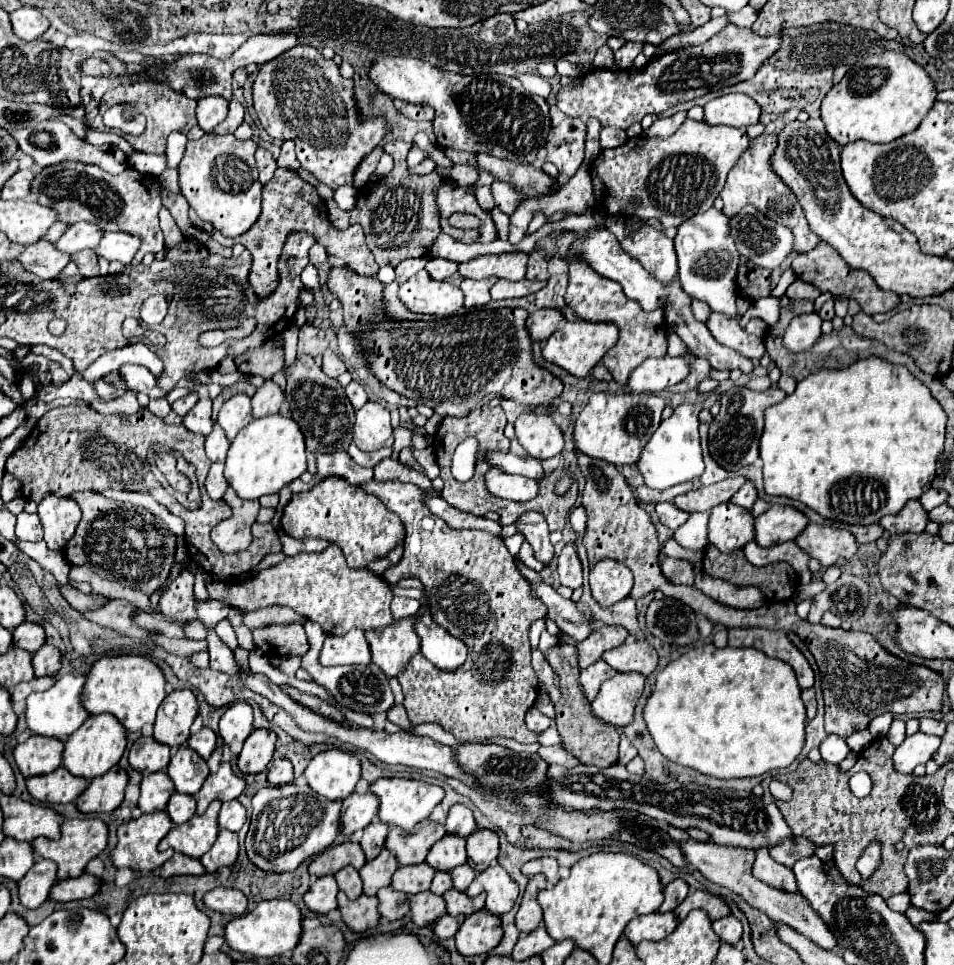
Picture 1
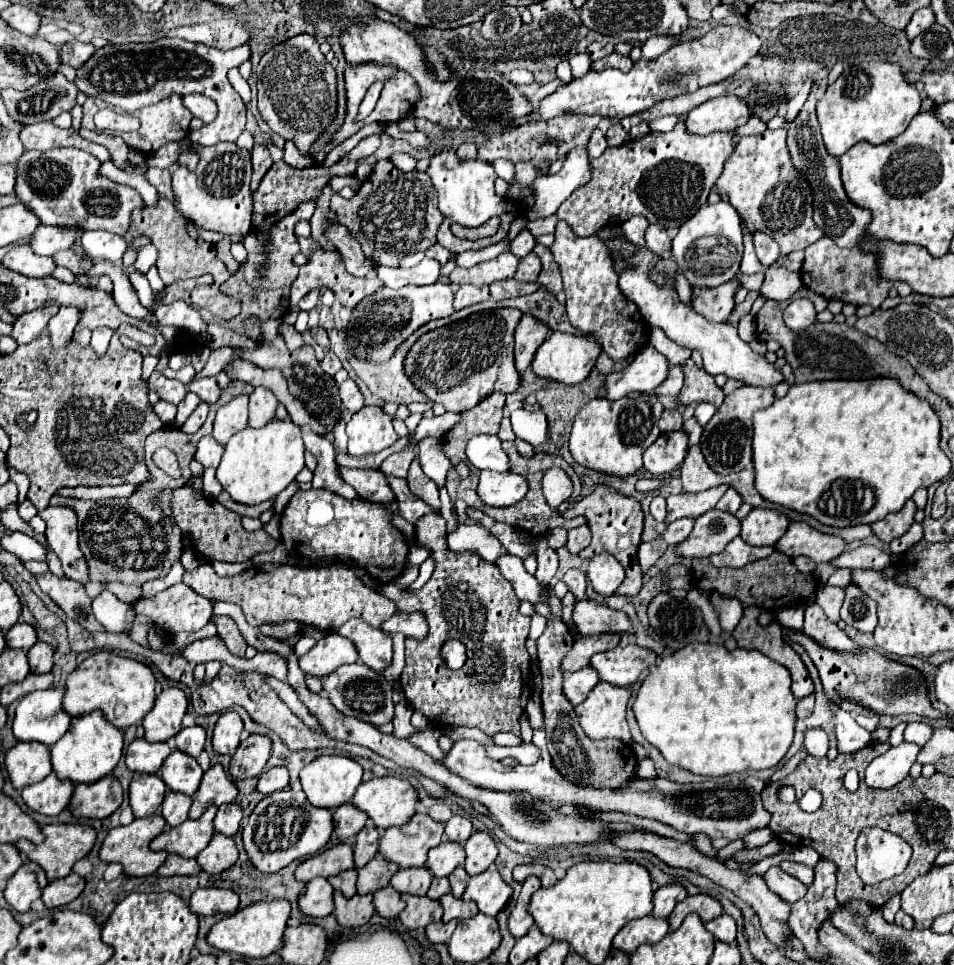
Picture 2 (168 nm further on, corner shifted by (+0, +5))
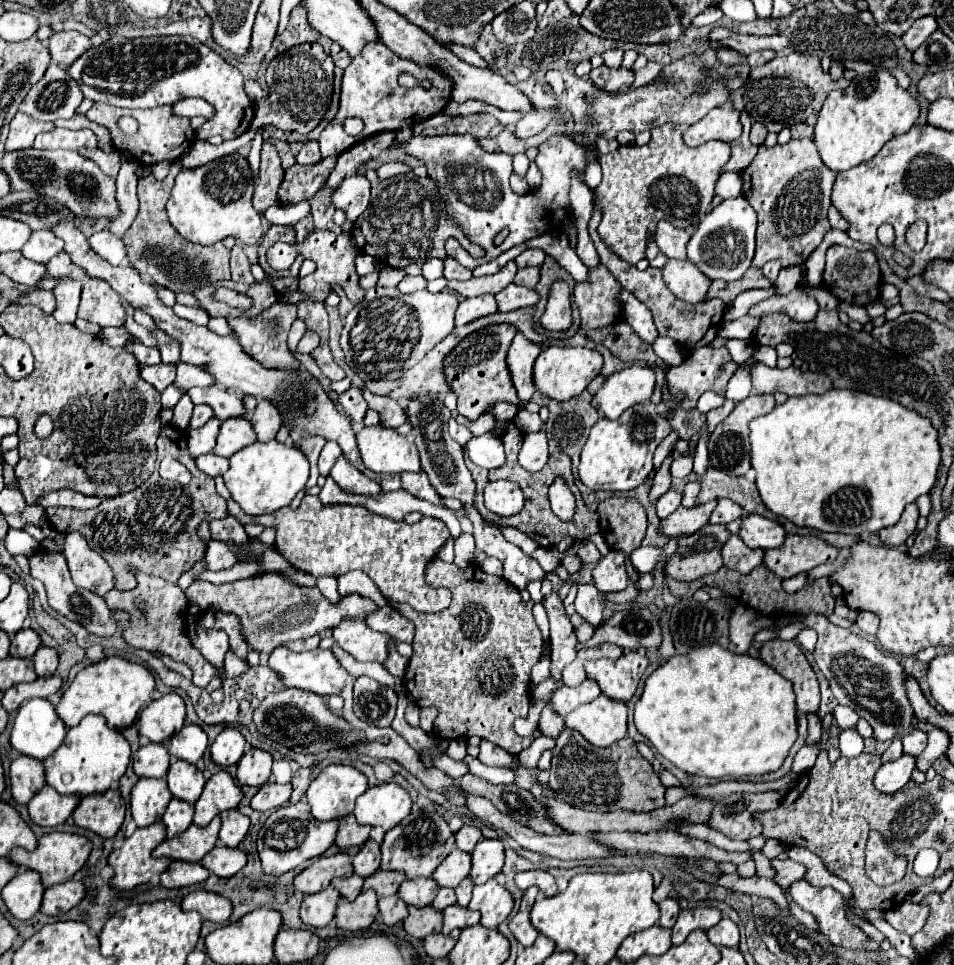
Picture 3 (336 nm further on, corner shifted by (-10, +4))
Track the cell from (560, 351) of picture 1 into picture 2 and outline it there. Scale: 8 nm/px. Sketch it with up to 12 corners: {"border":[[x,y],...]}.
{"border":[[551,333],[537,349],[537,377],[585,381],[601,345],[585,335]]}

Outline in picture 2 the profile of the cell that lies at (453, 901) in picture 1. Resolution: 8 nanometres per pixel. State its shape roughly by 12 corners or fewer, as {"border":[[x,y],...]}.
{"border":[[451,893],[439,899],[443,921],[467,919],[469,909],[463,899]]}

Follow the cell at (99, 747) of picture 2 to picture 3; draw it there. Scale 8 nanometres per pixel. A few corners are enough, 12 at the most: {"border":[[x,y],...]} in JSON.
{"border":[[85,716],[45,764],[59,794],[99,794],[131,748],[103,716]]}

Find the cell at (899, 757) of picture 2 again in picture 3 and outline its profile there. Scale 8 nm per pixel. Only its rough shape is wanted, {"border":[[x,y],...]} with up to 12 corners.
{"border":[[915,756],[883,764],[873,784],[893,794],[911,780]]}

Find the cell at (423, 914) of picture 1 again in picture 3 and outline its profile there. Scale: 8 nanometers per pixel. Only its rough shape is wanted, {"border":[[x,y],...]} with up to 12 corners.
{"border":[[409,906],[403,928],[423,940],[441,932],[443,912],[433,906]]}

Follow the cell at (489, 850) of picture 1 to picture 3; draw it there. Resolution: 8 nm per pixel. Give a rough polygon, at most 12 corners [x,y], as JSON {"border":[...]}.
{"border":[[483,838],[473,850],[471,880],[483,884],[503,868],[501,840]]}

